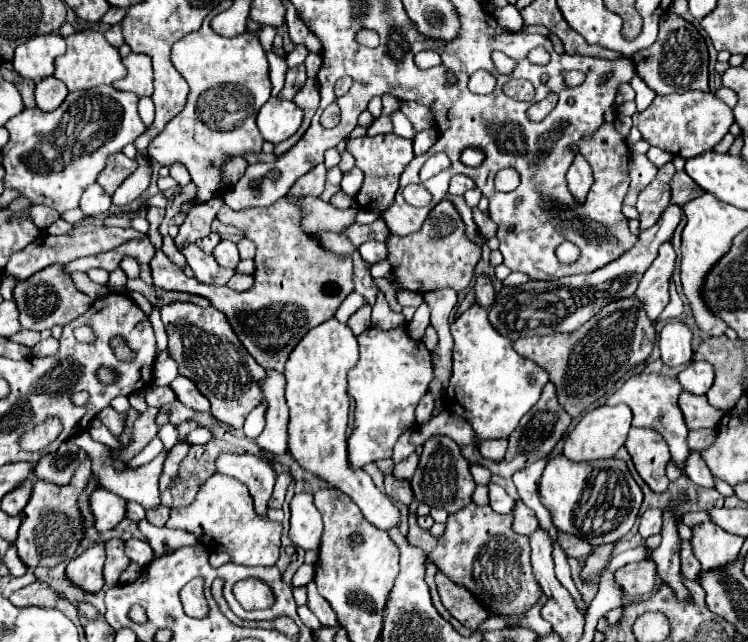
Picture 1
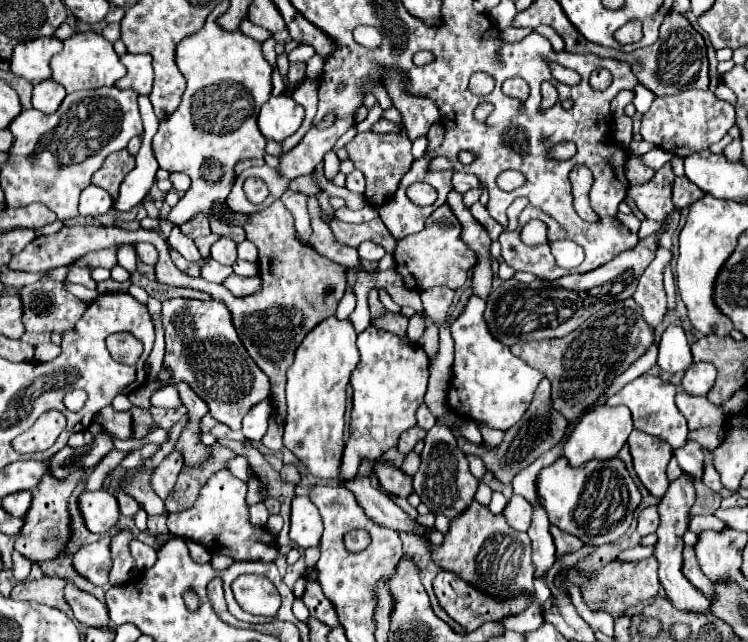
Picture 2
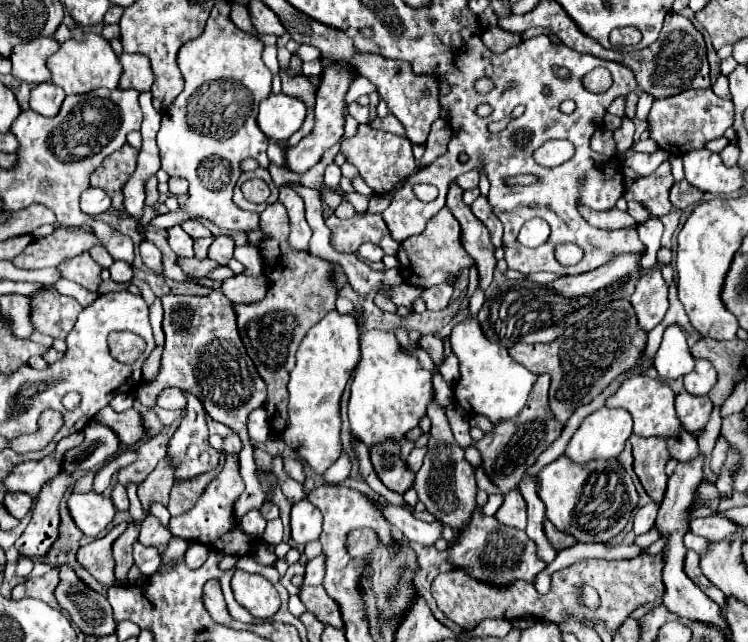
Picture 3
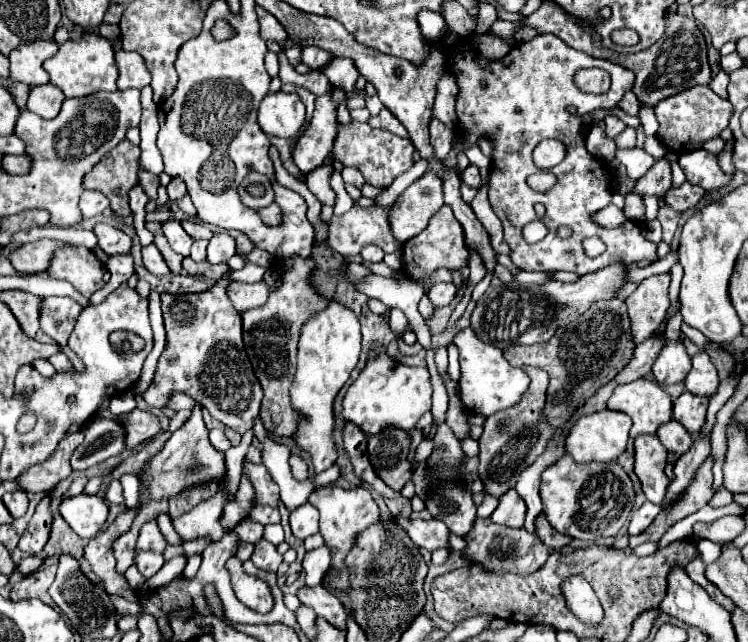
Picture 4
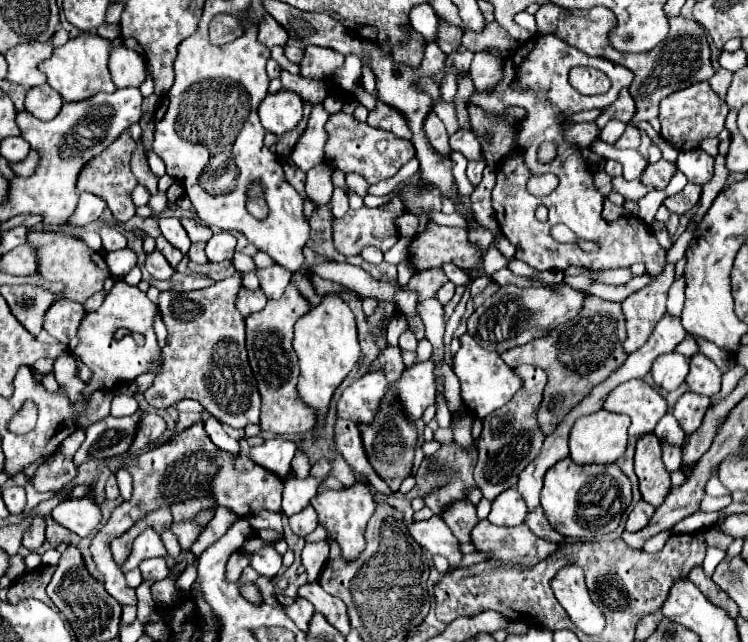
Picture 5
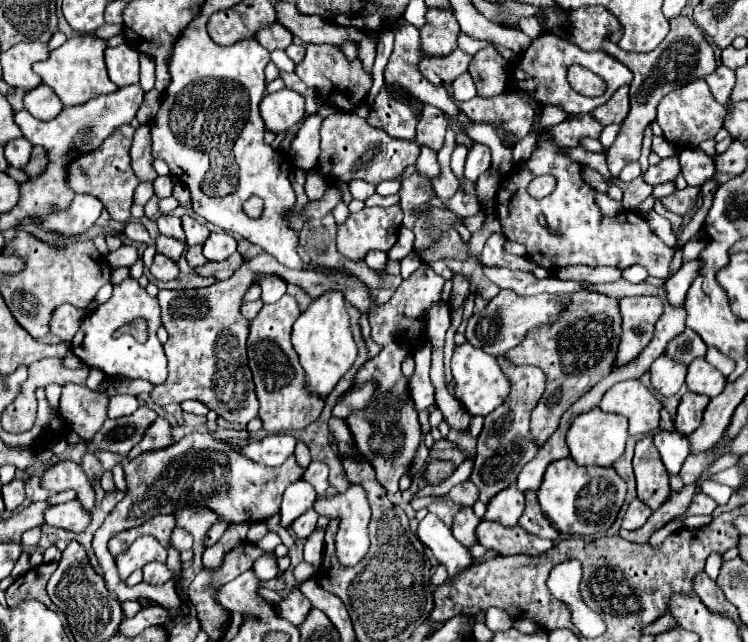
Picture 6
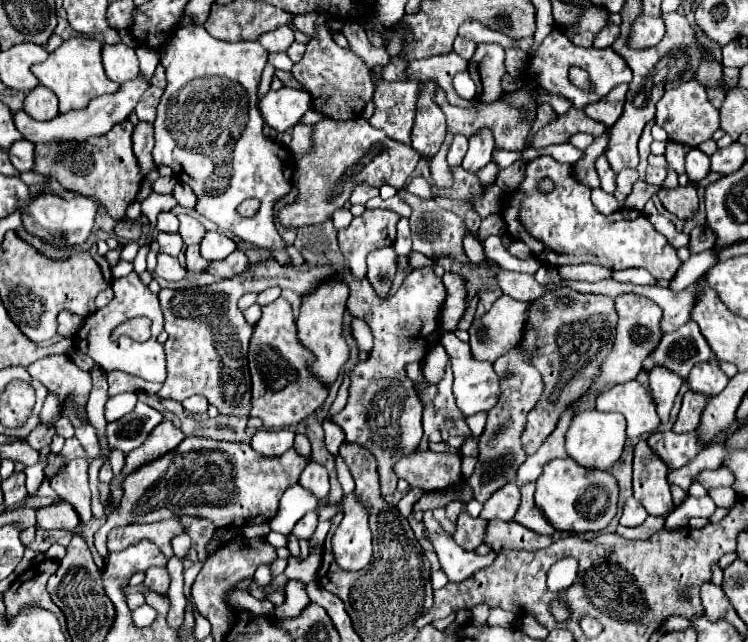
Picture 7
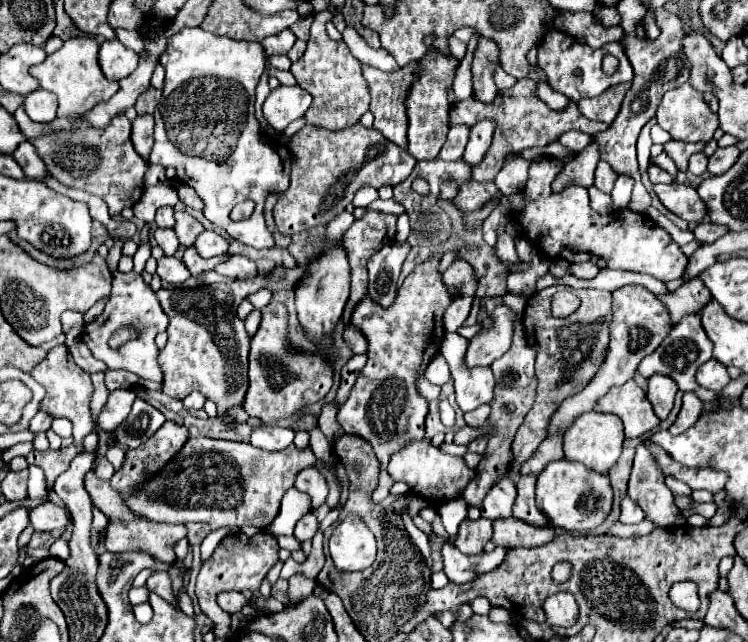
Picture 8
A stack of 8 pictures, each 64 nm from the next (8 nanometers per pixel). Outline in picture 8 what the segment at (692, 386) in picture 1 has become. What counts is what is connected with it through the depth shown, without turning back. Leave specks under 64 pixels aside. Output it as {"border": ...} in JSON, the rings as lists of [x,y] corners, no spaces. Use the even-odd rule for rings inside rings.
{"border":[[[710,358],[706,364],[702,364],[702,366],[698,368],[698,372],[696,372],[696,382],[698,382],[702,388],[720,392],[720,390],[730,382],[730,376],[728,376],[724,364],[720,364],[718,360]]]}

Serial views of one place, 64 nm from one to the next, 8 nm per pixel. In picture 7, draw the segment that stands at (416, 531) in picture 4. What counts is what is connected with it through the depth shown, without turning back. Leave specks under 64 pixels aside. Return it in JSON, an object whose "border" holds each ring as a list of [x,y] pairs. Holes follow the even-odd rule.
{"border":[[[432,511],[423,513],[422,522],[424,522],[424,536],[432,542],[434,552],[440,560],[440,566],[446,572],[450,582],[462,582],[468,576],[472,576],[476,570],[486,568],[488,564],[494,562],[496,552],[490,552],[488,556],[478,556],[474,552],[460,548],[452,540],[452,536],[442,530],[442,526],[436,522]]]}

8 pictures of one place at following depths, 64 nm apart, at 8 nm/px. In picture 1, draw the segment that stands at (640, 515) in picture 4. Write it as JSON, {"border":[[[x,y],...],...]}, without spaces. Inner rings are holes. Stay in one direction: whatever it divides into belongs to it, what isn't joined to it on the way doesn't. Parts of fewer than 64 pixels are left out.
{"border":[[[654,508],[646,510],[640,518],[640,536],[648,538],[660,534],[660,528],[662,528],[662,510],[654,510]]]}

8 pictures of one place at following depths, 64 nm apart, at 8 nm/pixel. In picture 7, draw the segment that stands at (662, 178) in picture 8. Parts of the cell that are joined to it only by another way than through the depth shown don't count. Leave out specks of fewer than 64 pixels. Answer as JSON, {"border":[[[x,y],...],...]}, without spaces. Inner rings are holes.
{"border":[[[648,166],[648,170],[646,170],[646,182],[660,186],[667,176],[667,169],[667,167],[654,168],[654,166]]]}

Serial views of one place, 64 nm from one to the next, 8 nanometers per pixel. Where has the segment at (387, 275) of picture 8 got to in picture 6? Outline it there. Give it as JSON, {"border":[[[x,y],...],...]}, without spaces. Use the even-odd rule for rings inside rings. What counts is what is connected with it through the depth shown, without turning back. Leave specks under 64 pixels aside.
{"border":[[[372,250],[372,252],[366,252],[364,256],[364,262],[372,268],[372,270],[378,270],[382,272],[386,268],[386,262],[388,262],[388,256],[386,252],[380,252],[380,250]]]}

